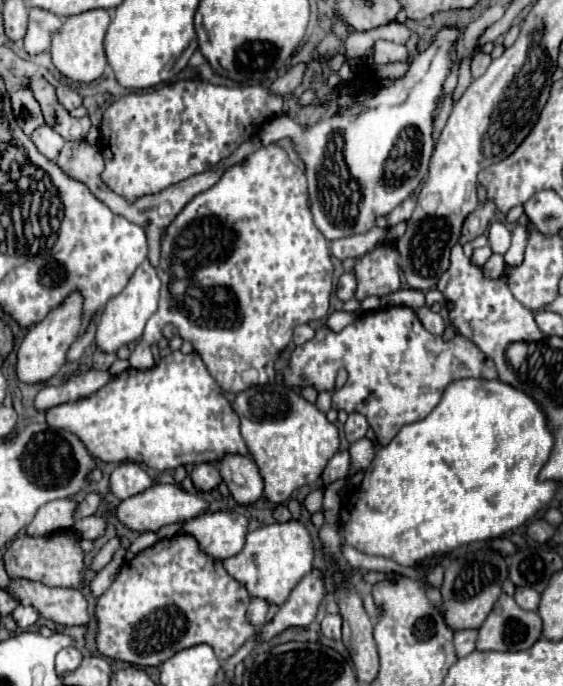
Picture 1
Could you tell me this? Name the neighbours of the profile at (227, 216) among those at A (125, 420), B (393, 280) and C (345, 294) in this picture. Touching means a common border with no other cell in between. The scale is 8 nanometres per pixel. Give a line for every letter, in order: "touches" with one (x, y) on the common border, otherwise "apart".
A: touches (208, 371)
B: apart
C: touches (333, 287)

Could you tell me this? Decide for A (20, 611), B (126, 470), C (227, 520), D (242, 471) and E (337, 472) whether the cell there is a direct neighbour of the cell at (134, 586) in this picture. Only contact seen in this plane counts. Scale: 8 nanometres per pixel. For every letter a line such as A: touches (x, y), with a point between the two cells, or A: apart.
A: apart
B: apart
C: touches (199, 546)
D: apart
E: apart

